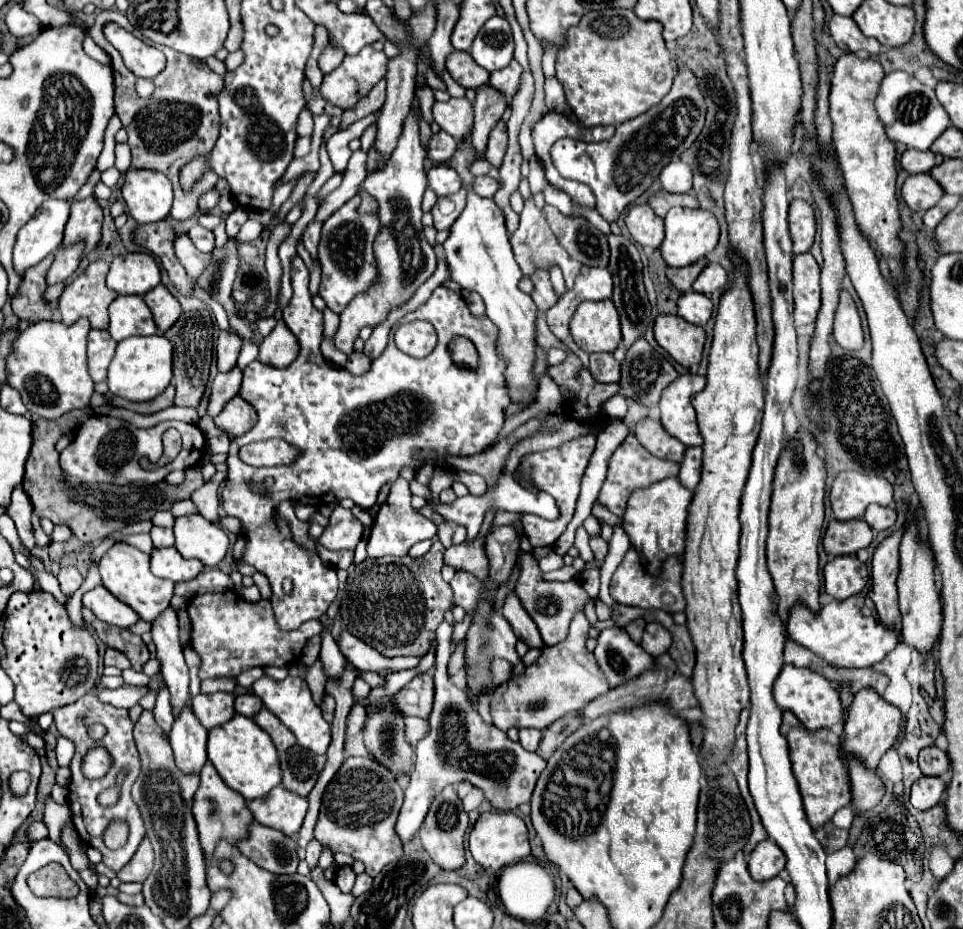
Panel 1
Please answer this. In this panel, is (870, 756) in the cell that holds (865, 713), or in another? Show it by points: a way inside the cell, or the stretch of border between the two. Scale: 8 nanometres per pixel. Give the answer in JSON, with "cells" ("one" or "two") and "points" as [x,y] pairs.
{"cells":"one","points":[[881,740],[871,756]]}

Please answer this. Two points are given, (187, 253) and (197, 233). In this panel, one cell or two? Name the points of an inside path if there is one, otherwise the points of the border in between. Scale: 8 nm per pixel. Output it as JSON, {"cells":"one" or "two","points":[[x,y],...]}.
{"cells":"two","points":[[188,234],[188,237],[190,237],[192,243],[200,251],[203,251],[204,253],[213,252]]}

